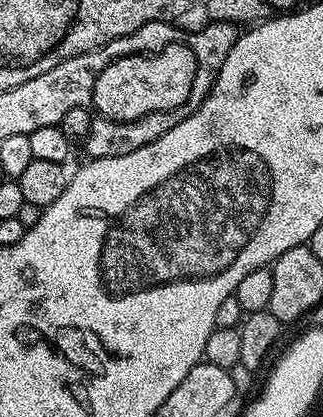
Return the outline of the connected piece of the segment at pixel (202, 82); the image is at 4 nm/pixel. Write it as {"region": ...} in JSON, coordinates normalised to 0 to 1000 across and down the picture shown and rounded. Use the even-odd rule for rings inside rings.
{"region":[[[647,53],[613,82],[582,89],[579,101],[598,113],[613,144],[613,168],[604,173],[604,197],[591,211],[582,247],[529,266],[480,269],[443,278],[412,293],[353,293],[316,278],[291,281],[276,329],[257,343],[257,357],[276,367],[272,376],[291,381],[393,374],[406,365],[443,355],[443,345],[467,345],[480,336],[492,336],[492,326],[505,326],[505,317],[529,317],[529,307],[542,307],[542,297],[554,297],[573,283],[588,283],[647,228],[647,216],[672,192],[678,163],[690,163],[690,144],[703,144],[703,125],[715,125],[715,115],[728,115],[737,89],[737,65],[718,53]]]}

